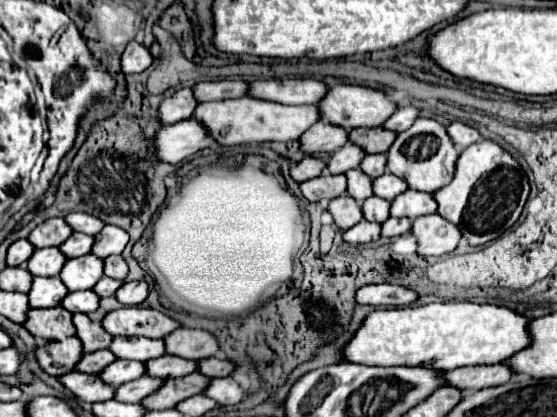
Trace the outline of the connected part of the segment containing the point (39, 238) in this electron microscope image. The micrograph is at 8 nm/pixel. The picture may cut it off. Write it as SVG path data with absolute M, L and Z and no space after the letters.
M48 219L28 235L28 241L36 249L58 247L70 237L70 233L72 233L72 229L64 223L64 219Z

